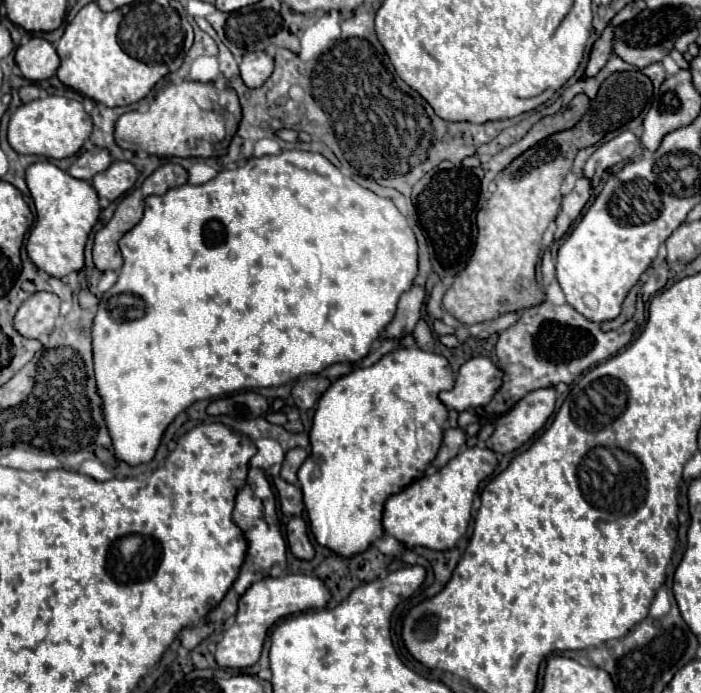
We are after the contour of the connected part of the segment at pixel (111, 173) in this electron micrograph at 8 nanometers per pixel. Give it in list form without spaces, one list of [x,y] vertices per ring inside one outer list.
[[[116,160],[110,164],[108,170],[94,176],[92,186],[96,188],[100,198],[106,198],[112,202],[120,198],[124,192],[128,192],[136,184],[136,178],[138,178],[138,172],[134,164]]]

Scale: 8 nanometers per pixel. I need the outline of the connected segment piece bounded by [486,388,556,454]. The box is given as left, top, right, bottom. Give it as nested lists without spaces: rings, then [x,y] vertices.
[[[540,388],[536,392],[530,392],[496,422],[496,430],[486,440],[486,446],[496,454],[514,452],[546,424],[554,412],[554,404],[554,388]]]

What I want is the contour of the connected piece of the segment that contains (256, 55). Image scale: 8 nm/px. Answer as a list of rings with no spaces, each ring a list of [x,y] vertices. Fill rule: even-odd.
[[[250,52],[240,62],[242,80],[250,88],[262,86],[268,80],[268,76],[272,74],[272,70],[274,70],[274,58],[266,52]]]

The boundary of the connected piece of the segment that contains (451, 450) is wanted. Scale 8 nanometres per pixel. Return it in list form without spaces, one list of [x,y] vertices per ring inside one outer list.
[[[448,428],[448,430],[444,432],[440,452],[438,452],[438,456],[434,458],[432,466],[442,468],[448,460],[452,460],[452,458],[460,452],[460,448],[462,448],[464,442],[466,442],[466,436],[464,436],[464,432],[462,432],[460,428]]]

